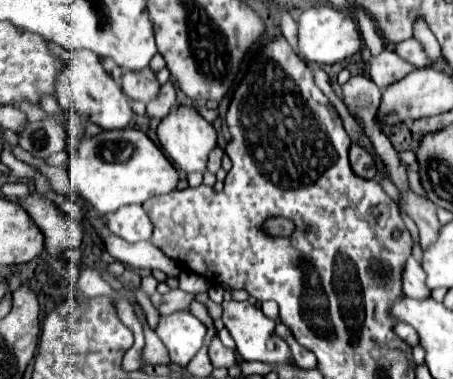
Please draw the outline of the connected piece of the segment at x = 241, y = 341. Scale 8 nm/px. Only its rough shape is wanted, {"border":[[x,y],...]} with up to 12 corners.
{"border":[[222,302],[244,360],[290,362],[274,320],[250,302]]}

